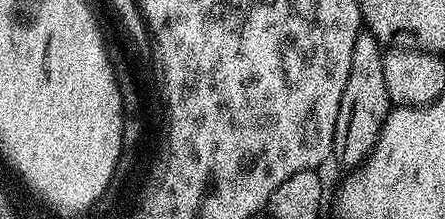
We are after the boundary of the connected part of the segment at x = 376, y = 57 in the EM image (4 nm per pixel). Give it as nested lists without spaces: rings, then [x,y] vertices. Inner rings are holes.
[[[362,32],[354,42],[350,58],[350,75],[346,80],[346,91],[342,94],[338,119],[335,124],[335,144],[333,153],[347,168],[355,168],[372,153],[380,138],[385,118],[392,109],[386,80],[383,79],[383,47],[374,35]]]

